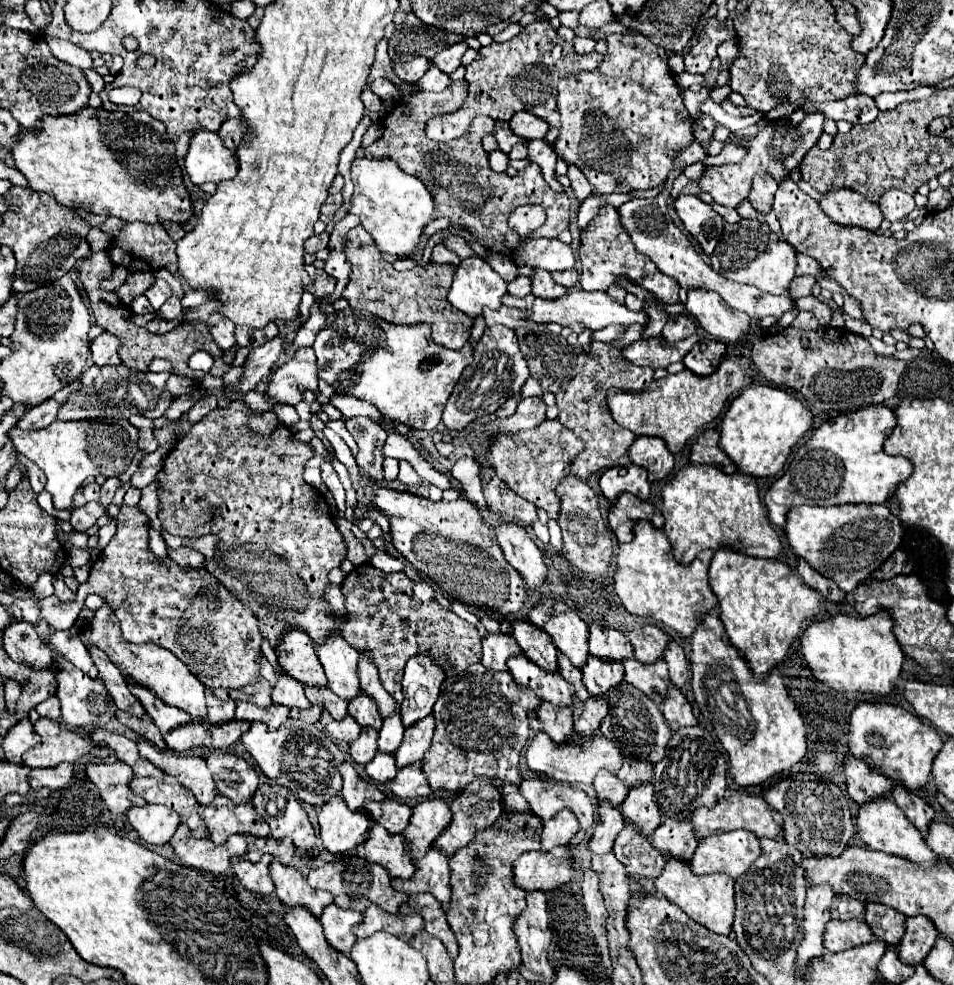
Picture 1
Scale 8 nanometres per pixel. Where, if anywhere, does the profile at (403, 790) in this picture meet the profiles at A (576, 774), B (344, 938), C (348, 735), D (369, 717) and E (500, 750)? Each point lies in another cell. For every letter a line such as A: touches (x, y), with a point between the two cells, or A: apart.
A: apart
B: apart
C: apart
D: apart
E: touches (425, 778)

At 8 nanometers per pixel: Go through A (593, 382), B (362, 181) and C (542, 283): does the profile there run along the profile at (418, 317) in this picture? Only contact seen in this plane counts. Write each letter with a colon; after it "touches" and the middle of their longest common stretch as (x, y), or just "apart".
A: apart
B: touches (371, 237)
C: apart

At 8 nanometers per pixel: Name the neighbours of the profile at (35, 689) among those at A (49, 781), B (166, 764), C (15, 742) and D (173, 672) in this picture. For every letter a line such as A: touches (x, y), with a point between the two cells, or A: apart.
A: apart
B: apart
C: touches (20, 720)
D: apart

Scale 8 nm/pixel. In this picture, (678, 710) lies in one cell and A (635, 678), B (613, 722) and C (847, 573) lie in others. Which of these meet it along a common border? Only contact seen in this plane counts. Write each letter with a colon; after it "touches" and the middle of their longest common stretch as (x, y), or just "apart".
A: touches (665, 697)
B: touches (665, 720)
C: apart

